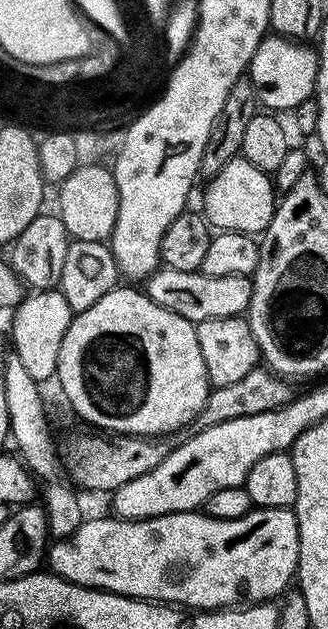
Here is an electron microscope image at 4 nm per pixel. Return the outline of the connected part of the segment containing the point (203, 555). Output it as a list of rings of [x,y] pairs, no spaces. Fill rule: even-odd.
[[[255,508],[246,512],[241,518],[222,520],[213,518],[202,510],[193,512],[170,512],[154,516],[148,520],[111,520],[84,519],[83,523],[72,536],[56,539],[50,545],[45,556],[46,563],[54,575],[62,580],[73,582],[77,586],[86,588],[97,588],[100,592],[115,592],[118,596],[134,596],[137,600],[149,600],[162,602],[172,606],[178,606],[184,610],[222,610],[240,603],[239,596],[247,595],[251,602],[271,602],[282,597],[288,588],[292,587],[299,571],[299,535],[297,534],[297,518],[291,508]]]

